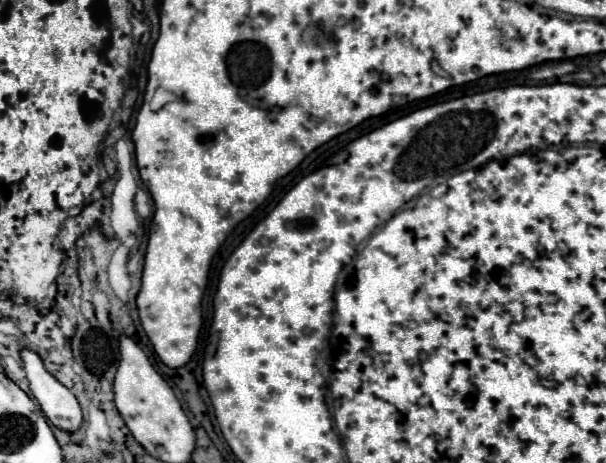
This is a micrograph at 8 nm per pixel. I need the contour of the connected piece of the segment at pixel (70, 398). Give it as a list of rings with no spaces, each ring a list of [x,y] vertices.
[[[22,348],[20,356],[30,392],[38,400],[46,418],[60,430],[76,432],[82,424],[82,410],[76,396],[44,368],[44,362],[36,352]]]

